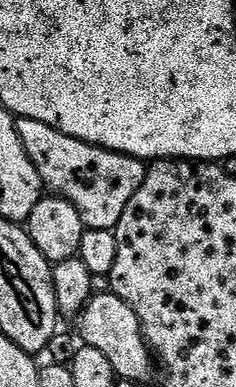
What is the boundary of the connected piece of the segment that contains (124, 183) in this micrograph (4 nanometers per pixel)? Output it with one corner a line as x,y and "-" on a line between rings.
34,118
17,119
16,129
45,189
61,200
70,201
74,210
78,210
85,229
115,229
130,198
138,194
146,178
148,168
145,161
121,152
107,152
104,148
87,144
78,138
70,138
54,130
54,126
46,126
46,122
38,122

